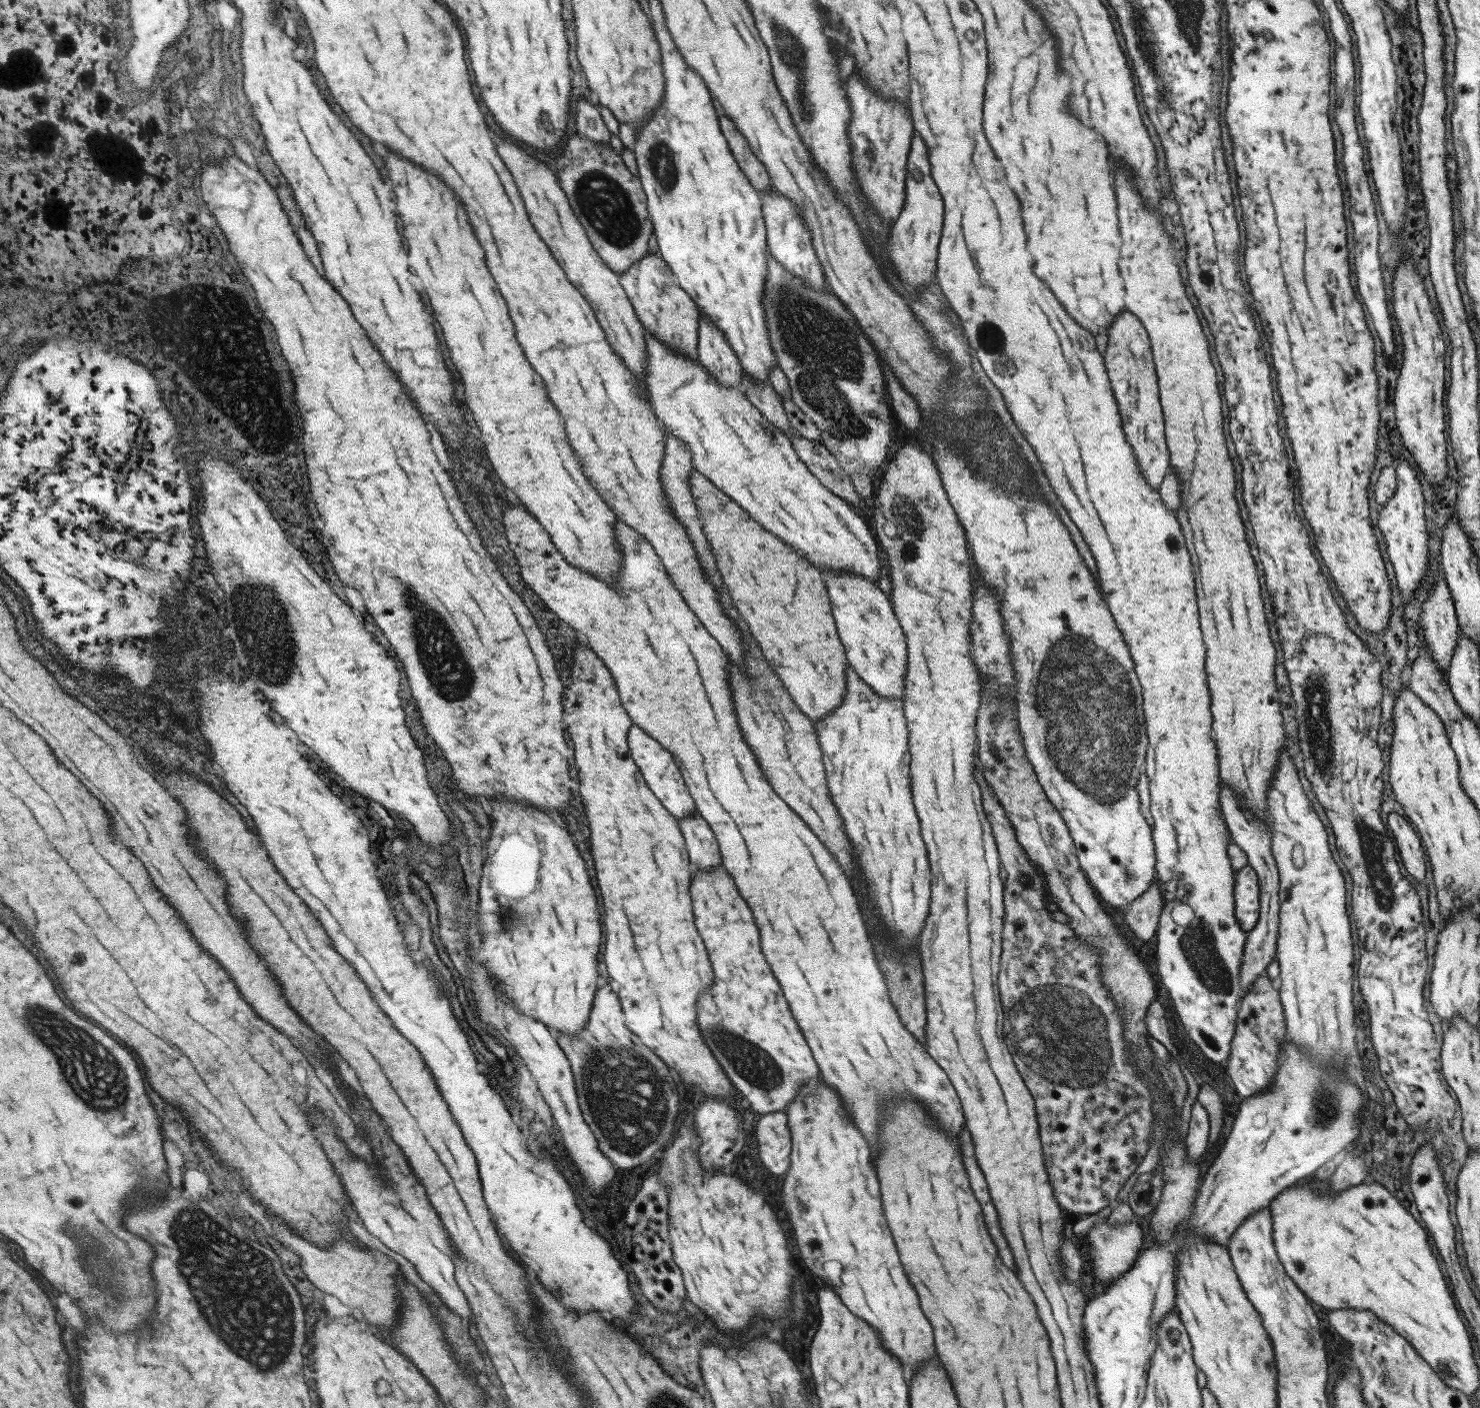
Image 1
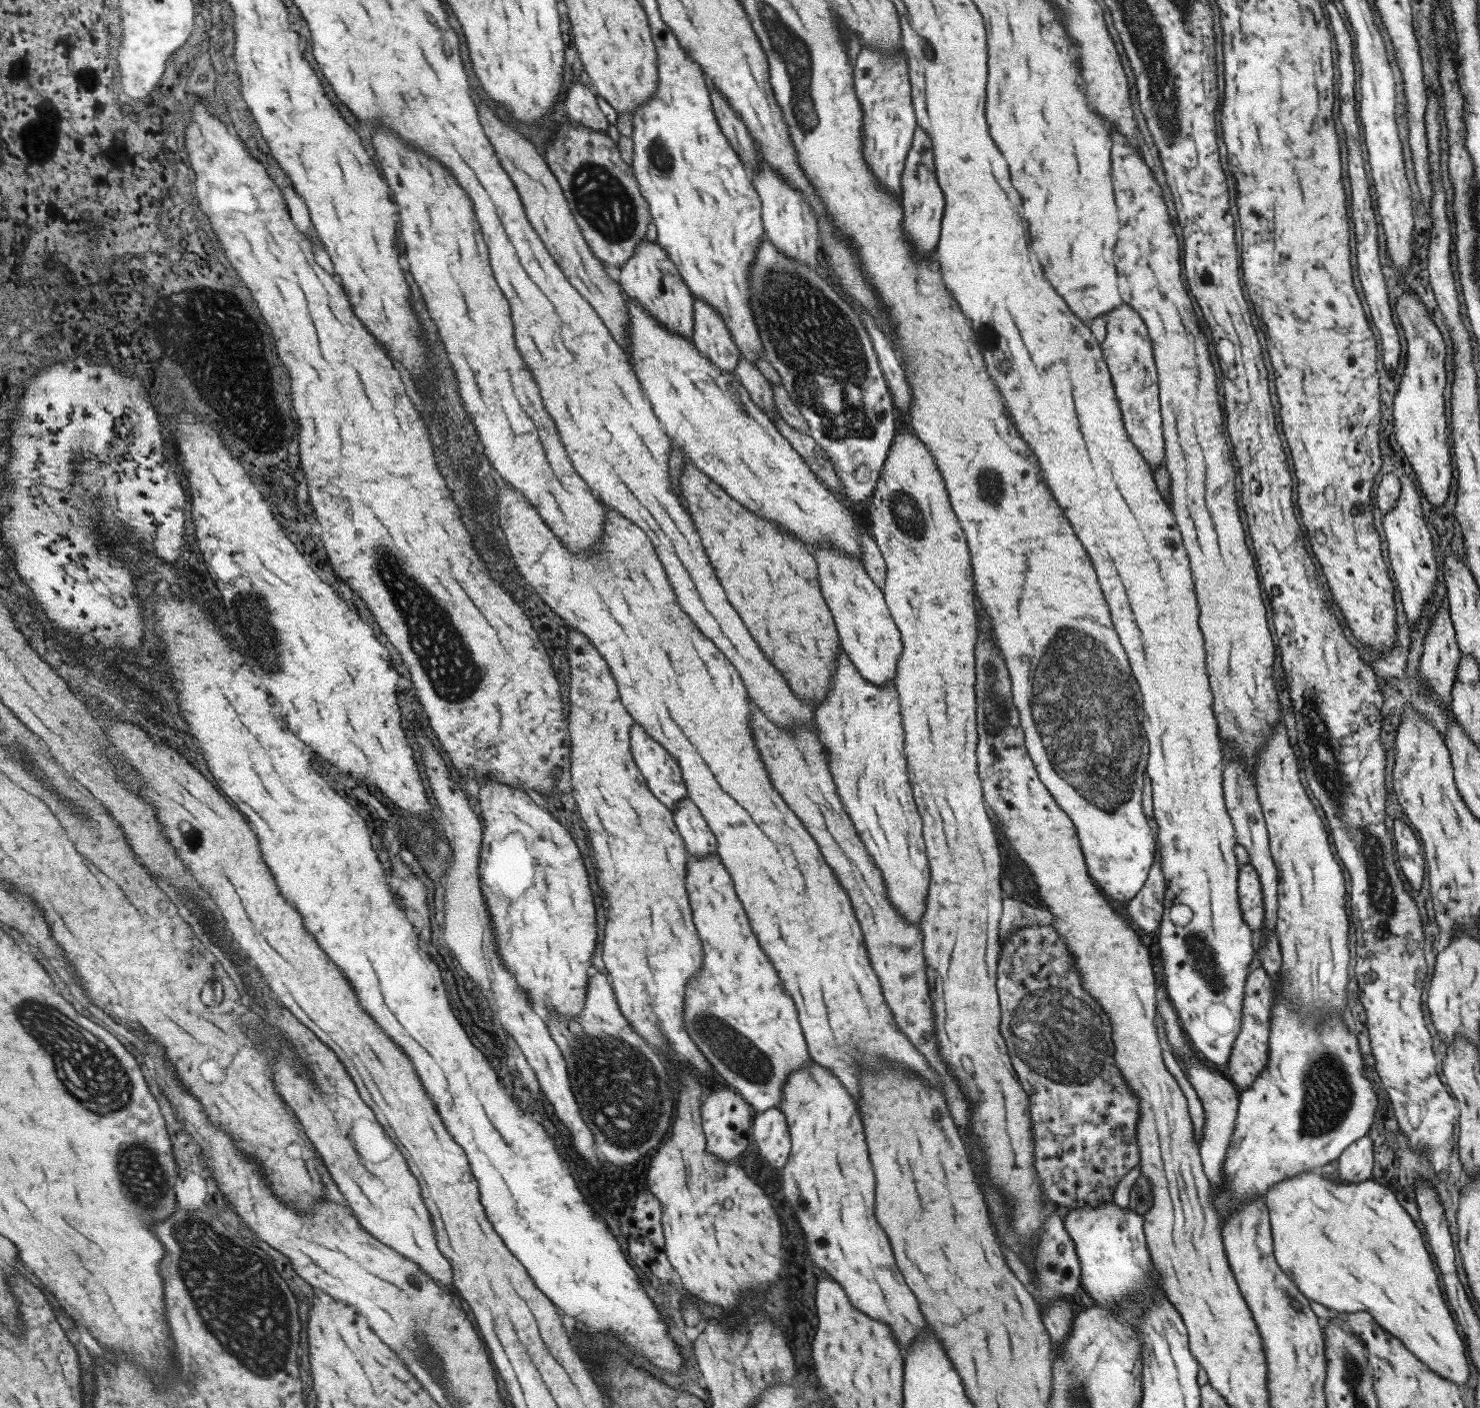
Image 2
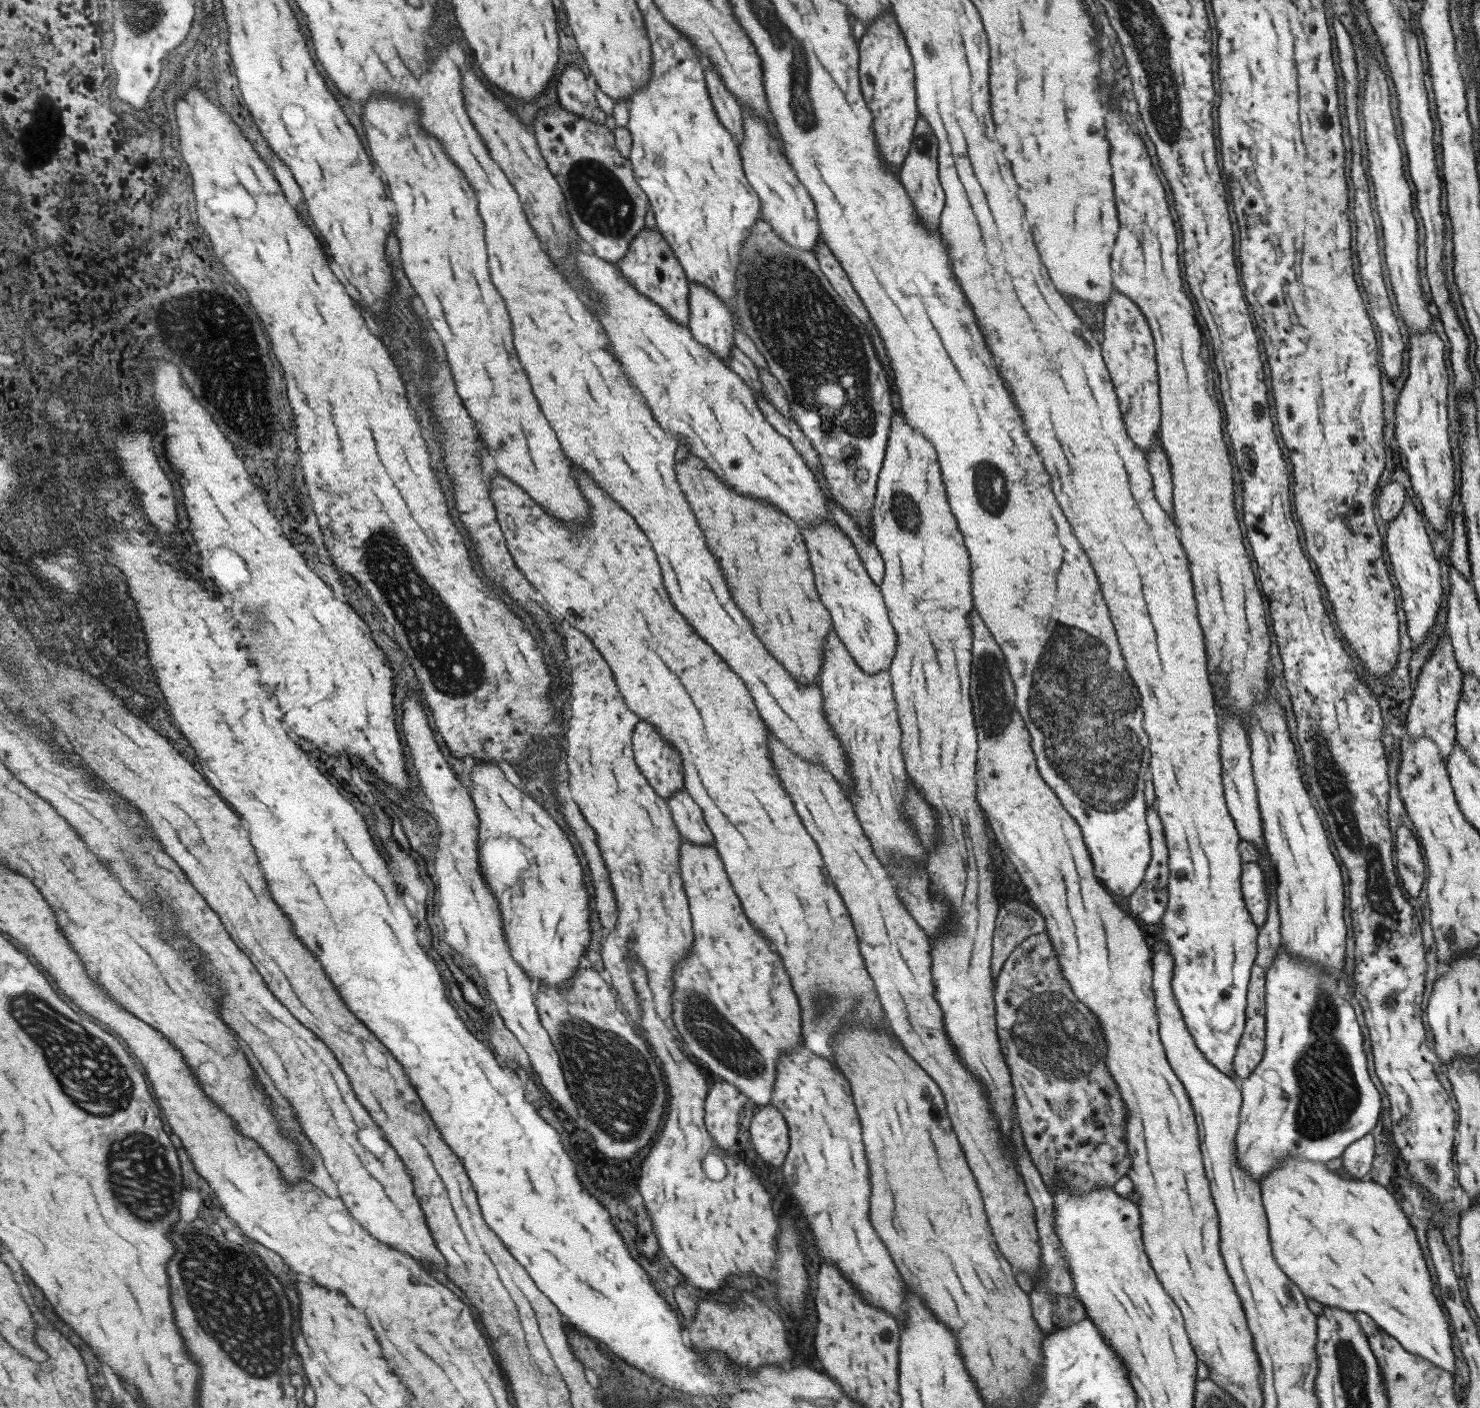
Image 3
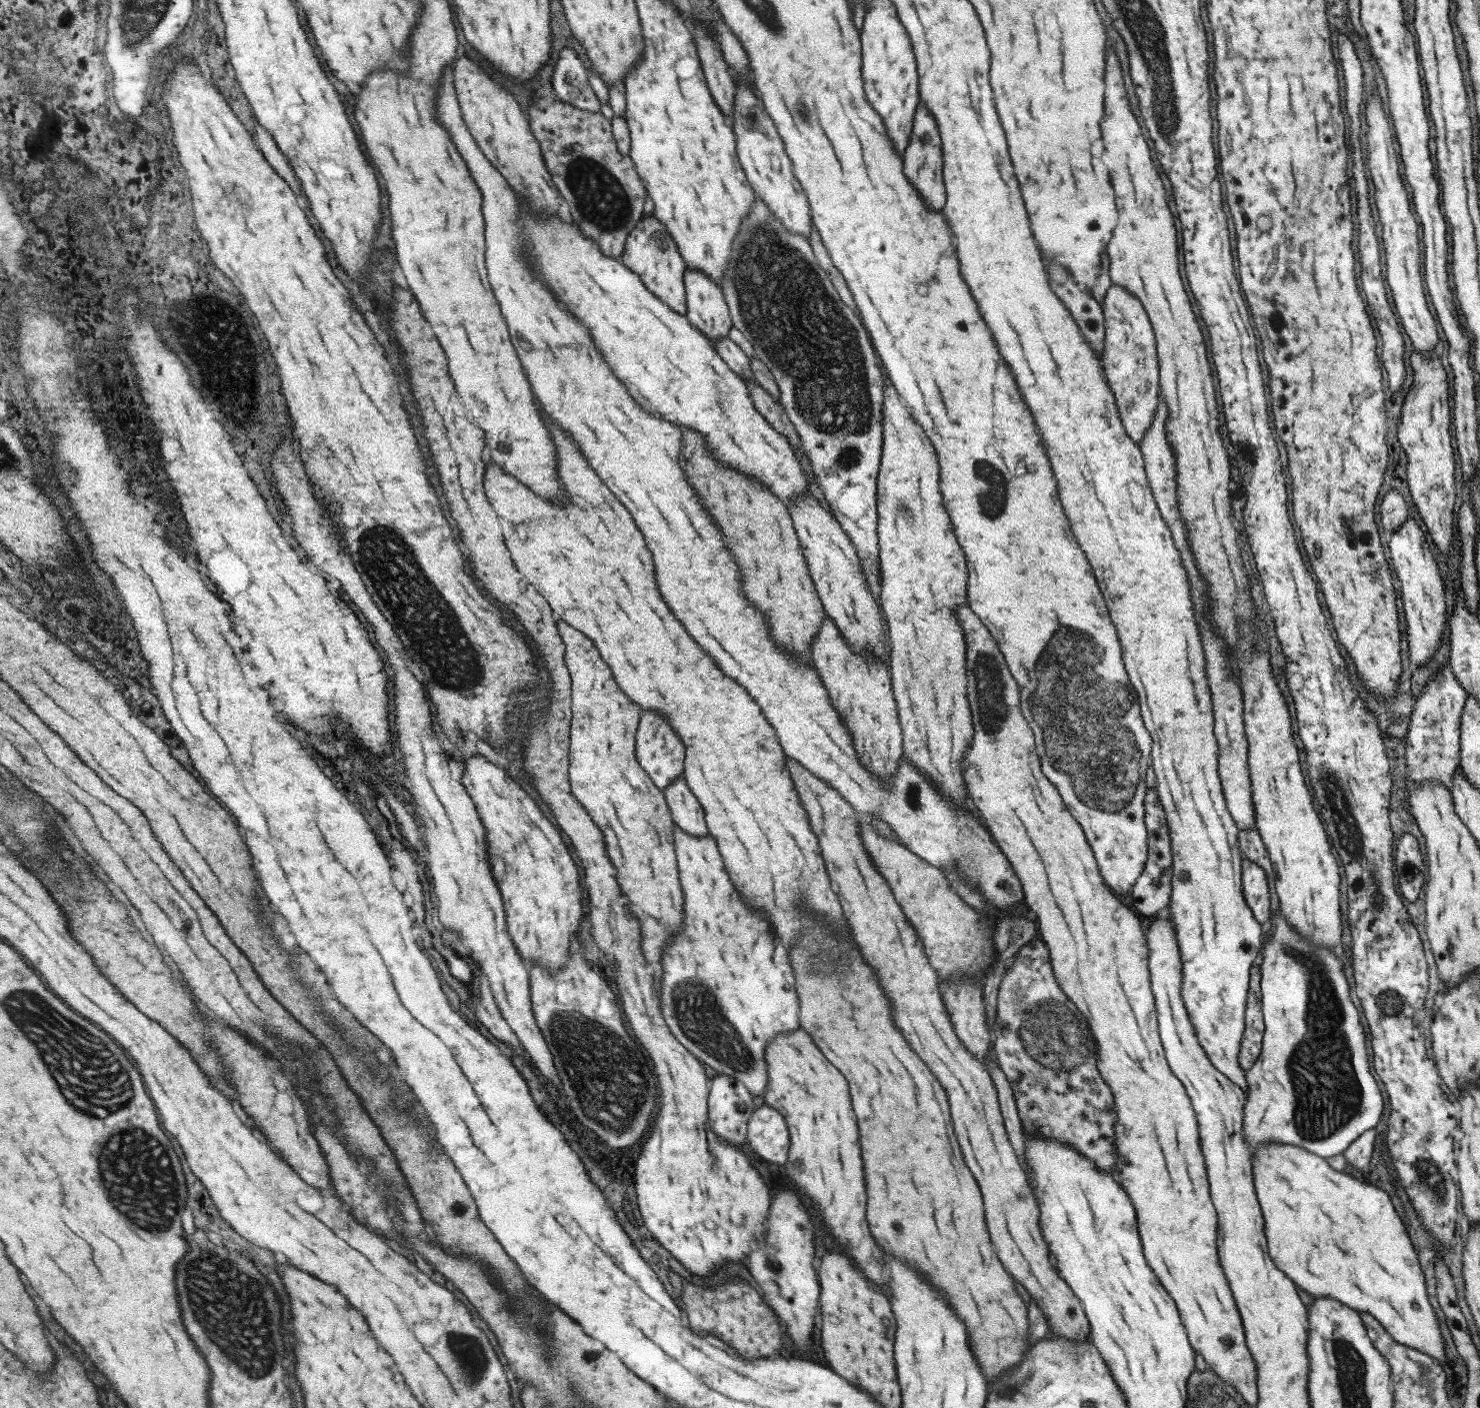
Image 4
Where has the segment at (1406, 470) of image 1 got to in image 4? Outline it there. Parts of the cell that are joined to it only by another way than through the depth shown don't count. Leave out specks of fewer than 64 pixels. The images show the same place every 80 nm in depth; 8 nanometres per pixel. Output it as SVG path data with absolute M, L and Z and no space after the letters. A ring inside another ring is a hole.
M1408 515L1406 521L1391 532L1387 548L1390 550L1393 572L1399 580L1399 590L1406 620L1406 634L1409 661L1413 666L1422 667L1427 660L1433 658L1435 650L1441 644L1443 622L1445 622L1445 603L1443 601L1443 584L1437 573L1437 564L1429 551L1429 544L1419 526Z

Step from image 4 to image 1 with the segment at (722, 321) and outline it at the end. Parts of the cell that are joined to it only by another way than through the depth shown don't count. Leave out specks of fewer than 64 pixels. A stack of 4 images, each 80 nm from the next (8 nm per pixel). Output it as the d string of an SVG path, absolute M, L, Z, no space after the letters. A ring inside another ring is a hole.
M698 313L697 359L724 387L740 387L742 368L724 334L703 313Z

